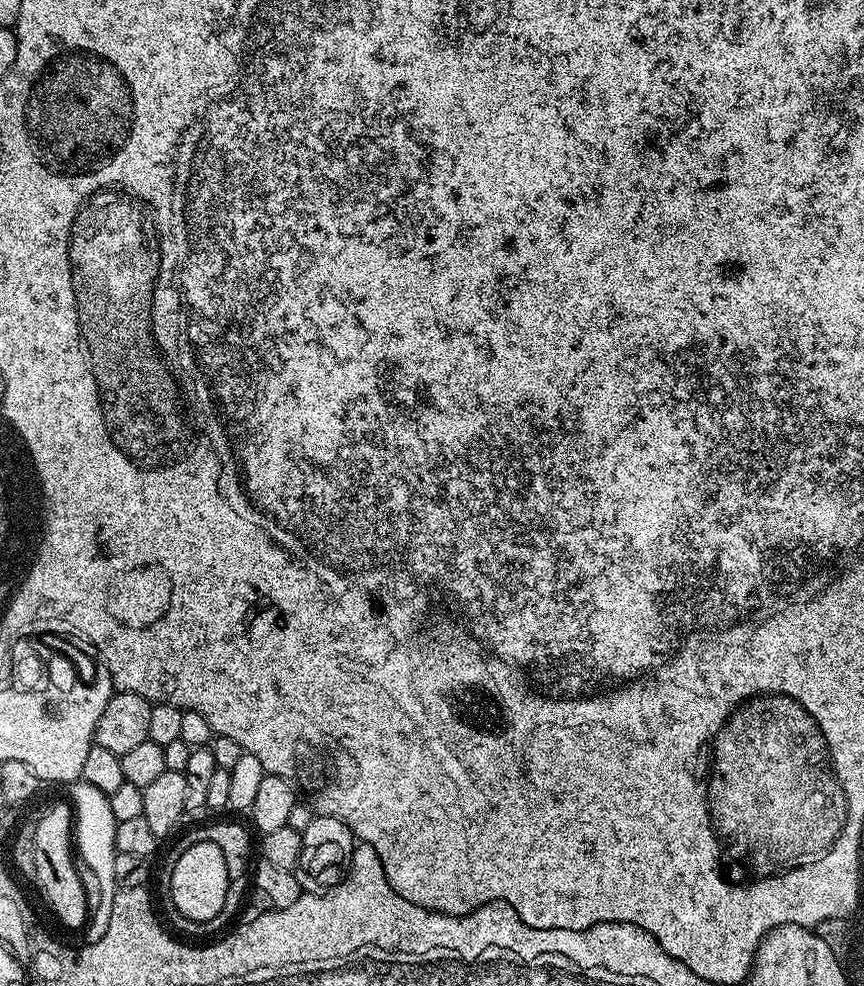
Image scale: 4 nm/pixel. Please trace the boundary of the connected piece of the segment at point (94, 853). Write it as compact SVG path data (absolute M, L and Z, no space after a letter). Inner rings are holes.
M76 782L71 785L70 791L72 791L70 807L74 813L74 848L83 867L85 869L88 867L92 871L92 876L100 887L100 901L97 904L95 901L90 912L90 919L82 932L85 936L83 939L93 944L98 942L98 938L102 938L102 934L106 934L106 926L110 926L110 910L114 910L114 894L117 889L114 882L114 858L117 854L114 846L116 819L110 811L108 796L102 794L102 790L94 790L94 786Z

